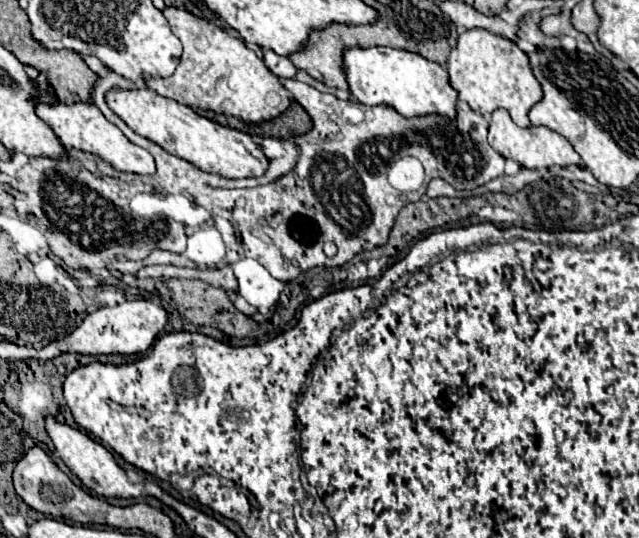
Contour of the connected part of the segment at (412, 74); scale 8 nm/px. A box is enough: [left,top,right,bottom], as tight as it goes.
[341,46,457,116]

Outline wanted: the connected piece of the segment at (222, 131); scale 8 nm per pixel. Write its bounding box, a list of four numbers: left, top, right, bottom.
[105,88,267,178]

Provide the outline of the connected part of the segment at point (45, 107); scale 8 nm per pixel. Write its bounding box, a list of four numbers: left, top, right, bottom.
[35,100,155,174]

